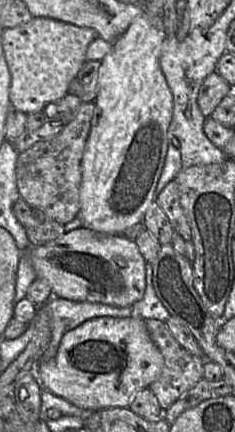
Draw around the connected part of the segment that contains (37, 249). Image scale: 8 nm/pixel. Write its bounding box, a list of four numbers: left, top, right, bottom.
[27,227,147,308]

